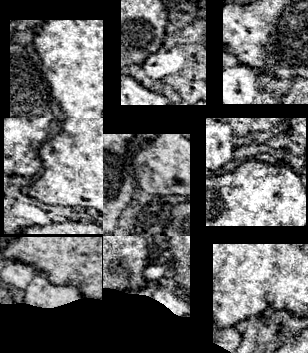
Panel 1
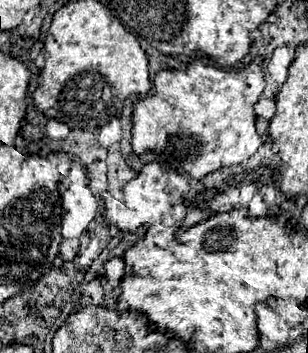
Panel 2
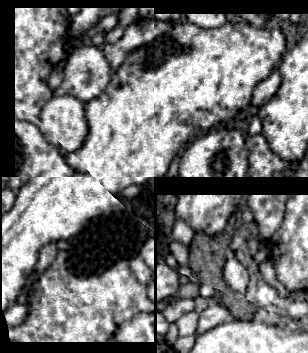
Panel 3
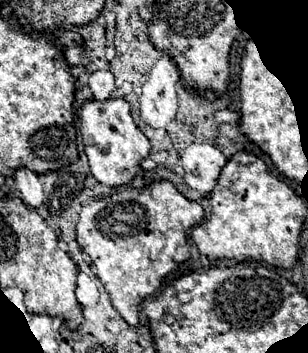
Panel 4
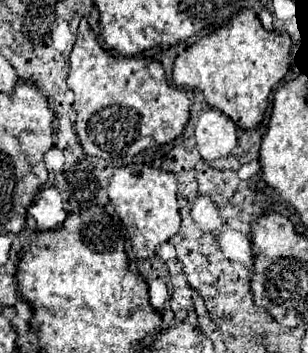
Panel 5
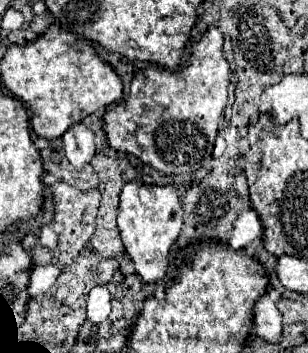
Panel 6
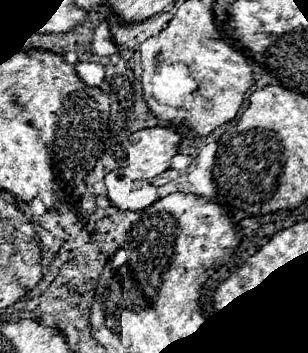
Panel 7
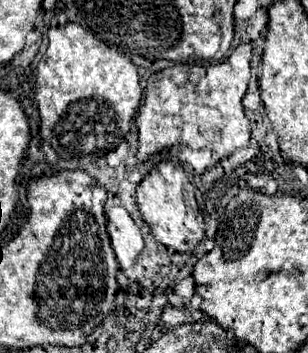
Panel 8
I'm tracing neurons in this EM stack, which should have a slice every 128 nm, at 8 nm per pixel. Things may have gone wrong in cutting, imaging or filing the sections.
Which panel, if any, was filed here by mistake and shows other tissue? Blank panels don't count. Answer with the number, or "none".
3

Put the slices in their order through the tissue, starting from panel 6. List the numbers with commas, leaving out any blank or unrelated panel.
6, 5, 4, 1, 2, 8, 7

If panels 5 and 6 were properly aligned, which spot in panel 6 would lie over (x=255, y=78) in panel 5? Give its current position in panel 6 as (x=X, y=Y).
(x=40, y=89)

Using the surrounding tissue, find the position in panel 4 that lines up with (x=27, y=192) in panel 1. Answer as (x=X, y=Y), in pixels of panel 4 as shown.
(x=126, y=321)

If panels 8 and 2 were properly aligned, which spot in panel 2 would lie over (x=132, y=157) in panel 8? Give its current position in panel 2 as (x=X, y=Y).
(x=130, y=139)

